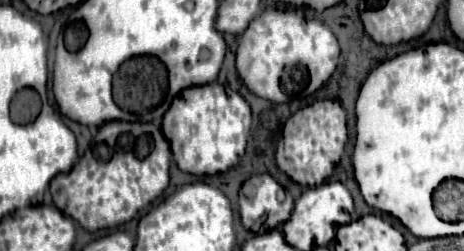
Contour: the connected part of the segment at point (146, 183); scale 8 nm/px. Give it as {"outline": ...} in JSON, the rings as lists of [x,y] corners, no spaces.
{"outline":[[[157,134],[151,136],[149,148],[151,152],[141,160],[133,152],[113,152],[107,162],[97,160],[93,152],[87,150],[69,172],[57,174],[51,180],[51,196],[55,206],[89,232],[129,222],[141,208],[161,196],[169,184],[169,142],[163,134]]]}

